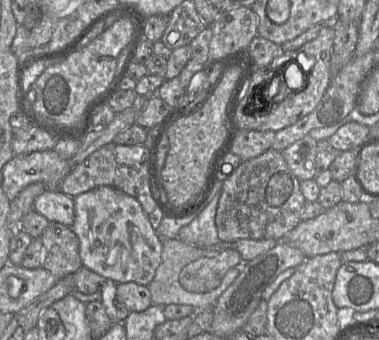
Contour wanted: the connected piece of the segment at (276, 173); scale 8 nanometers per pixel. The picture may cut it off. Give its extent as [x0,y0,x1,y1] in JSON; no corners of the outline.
[215,148,307,244]

